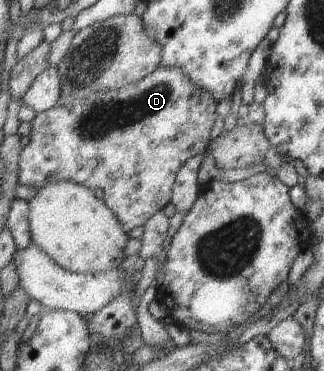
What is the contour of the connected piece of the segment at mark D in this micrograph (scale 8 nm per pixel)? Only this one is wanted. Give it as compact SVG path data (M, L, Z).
M159 66L151 75L145 79L139 80L129 87L121 89L110 89L109 91L96 91L89 97L83 99L75 99L73 103L63 104L62 106L53 107L47 111L38 112L37 117L32 121L32 129L30 132L30 142L23 148L20 159L19 183L21 185L31 185L31 187L38 188L45 187L48 183L57 183L58 181L67 180L75 182L89 189L102 189L104 192L104 202L107 207L115 213L117 219L120 220L122 227L126 233L133 231L135 227L144 227L145 223L149 221L161 209L165 209L169 203L172 203L173 186L176 182L177 174L184 163L188 159L199 155L209 149L213 139L213 125L217 123L217 100L209 91L201 89L199 85L193 83L193 80L187 73L183 73L182 69L175 69L175 67L161 67Z

